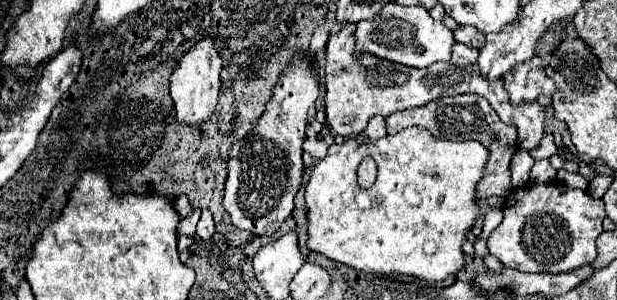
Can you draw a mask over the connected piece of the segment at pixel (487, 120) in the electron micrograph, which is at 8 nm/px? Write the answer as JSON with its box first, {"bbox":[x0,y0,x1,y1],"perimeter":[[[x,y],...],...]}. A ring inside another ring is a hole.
{"bbox":[386,95,518,199],"perimeter":[[[454,95],[454,97],[444,97],[430,101],[426,105],[406,109],[406,111],[396,111],[386,117],[386,127],[388,135],[396,135],[398,131],[412,127],[412,125],[422,125],[428,127],[434,135],[440,135],[440,139],[474,139],[484,143],[490,149],[490,159],[488,159],[488,171],[484,175],[484,183],[480,183],[480,199],[486,199],[490,195],[500,195],[506,197],[510,195],[510,159],[518,151],[518,137],[516,137],[516,127],[504,125],[496,111],[492,111],[490,103],[486,99],[480,99],[478,95]]]}

